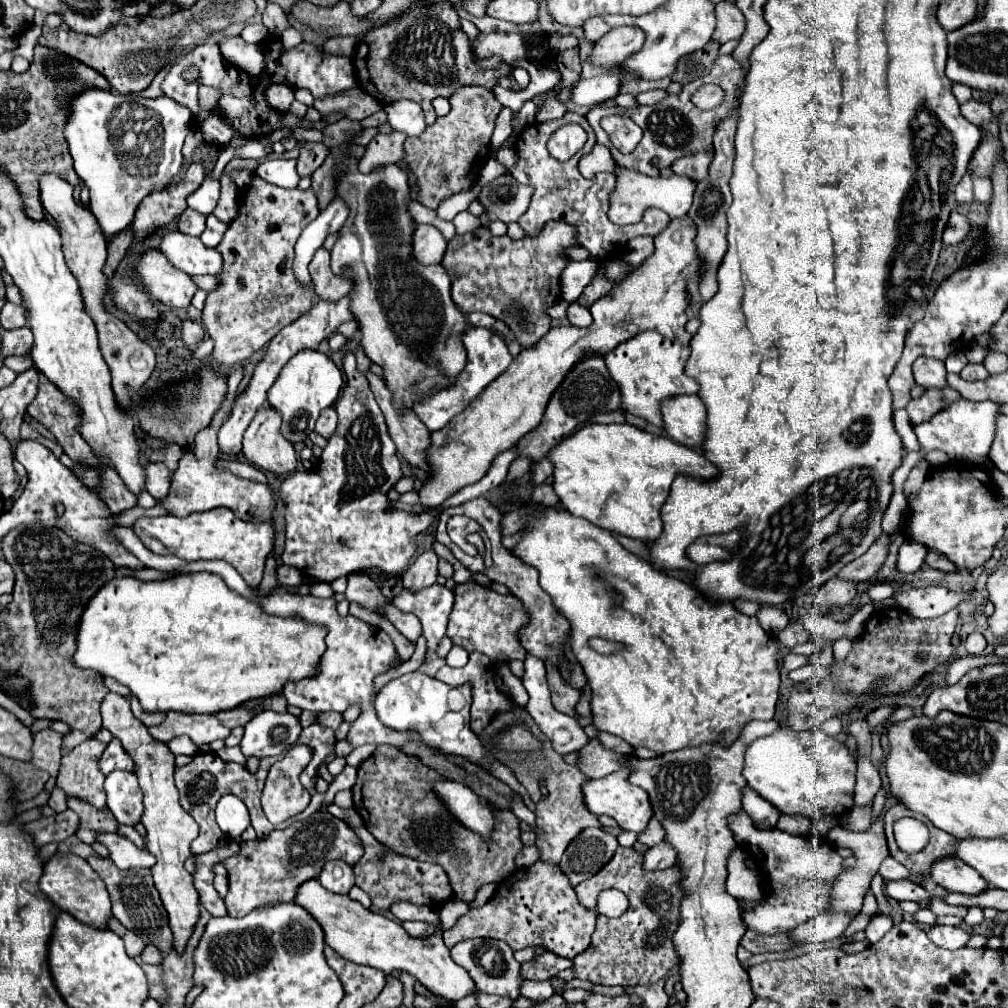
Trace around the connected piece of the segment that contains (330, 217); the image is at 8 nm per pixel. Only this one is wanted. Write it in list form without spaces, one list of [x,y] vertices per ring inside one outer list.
[[[334,197],[328,207],[324,211],[320,211],[320,215],[302,231],[294,251],[296,251],[296,263],[294,263],[294,271],[298,275],[298,281],[302,283],[310,283],[310,273],[308,273],[308,263],[314,255],[314,251],[318,247],[322,247],[324,239],[330,233],[336,233],[342,229],[342,225],[346,223],[350,215],[350,207],[346,205],[346,201],[342,197]]]

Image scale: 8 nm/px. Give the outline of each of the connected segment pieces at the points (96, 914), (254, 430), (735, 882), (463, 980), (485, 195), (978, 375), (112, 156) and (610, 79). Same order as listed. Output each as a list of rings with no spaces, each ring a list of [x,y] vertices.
[[[54,853],[46,863],[40,877],[40,891],[62,911],[74,915],[78,921],[86,921],[96,927],[106,927],[106,919],[112,915],[110,897],[106,885],[86,859],[74,853]]]
[[[266,405],[260,407],[244,433],[244,457],[264,471],[292,473],[296,469],[294,445],[280,433],[282,415]]]
[[[738,847],[728,859],[728,893],[736,899],[762,899],[762,875],[744,865],[746,853]]]
[[[308,879],[306,883],[302,883],[296,891],[294,903],[306,909],[320,923],[326,945],[330,945],[340,957],[352,963],[382,969],[386,975],[390,975],[390,971],[394,969],[408,971],[426,989],[454,1003],[476,991],[476,985],[470,979],[470,975],[452,961],[450,949],[442,941],[442,933],[434,933],[424,939],[414,939],[396,921],[390,921],[384,915],[378,915],[362,907],[358,901],[352,901],[348,895],[326,891],[318,879]]]
[[[500,175],[482,189],[478,201],[484,205],[492,221],[500,219],[504,223],[512,223],[528,209],[530,195],[532,187],[520,185],[512,175]]]
[[[968,363],[964,369],[962,369],[962,379],[966,379],[966,381],[978,381],[978,379],[986,379],[990,373],[986,371],[986,367],[984,365],[976,365],[976,363]]]
[[[102,89],[84,91],[82,95],[78,95],[78,101],[74,101],[72,107],[70,123],[66,123],[66,141],[74,159],[74,171],[90,189],[90,211],[96,215],[106,239],[122,231],[134,219],[134,211],[144,197],[172,185],[174,177],[182,169],[182,145],[190,123],[192,111],[170,97],[144,99]]]
[[[604,73],[594,79],[580,79],[572,87],[572,103],[594,107],[606,103],[608,99],[616,99],[620,89],[620,77],[616,73]]]

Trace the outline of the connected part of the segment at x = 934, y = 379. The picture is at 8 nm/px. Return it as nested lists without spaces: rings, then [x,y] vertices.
[[[918,357],[914,361],[914,379],[918,385],[944,387],[946,385],[946,367],[944,361],[932,357]]]

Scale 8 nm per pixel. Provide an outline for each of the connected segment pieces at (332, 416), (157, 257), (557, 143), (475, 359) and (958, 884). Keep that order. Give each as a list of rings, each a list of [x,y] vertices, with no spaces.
[[[328,407],[328,409],[324,409],[322,413],[320,413],[320,417],[318,417],[318,421],[316,421],[316,433],[320,433],[324,439],[328,439],[334,431],[336,431],[336,411],[334,411],[334,407]]]
[[[148,249],[144,255],[140,255],[134,271],[140,285],[152,295],[152,299],[168,307],[188,307],[198,289],[190,275],[178,271],[156,249]]]
[[[568,123],[552,133],[546,147],[554,159],[564,163],[570,157],[574,157],[584,147],[584,143],[586,143],[586,131],[582,131],[582,127],[576,123]]]
[[[466,325],[466,329],[460,333],[460,341],[462,341],[462,345],[466,347],[466,353],[468,353],[466,367],[458,373],[458,377],[454,379],[454,383],[450,387],[434,387],[430,393],[420,393],[418,403],[412,405],[414,415],[428,427],[430,433],[446,427],[446,423],[452,417],[462,413],[512,363],[512,355],[508,351],[506,343],[502,341],[502,337],[488,331],[488,329]]]
[[[942,857],[930,865],[930,877],[948,891],[964,895],[978,895],[988,889],[988,883],[964,861],[956,857]]]

